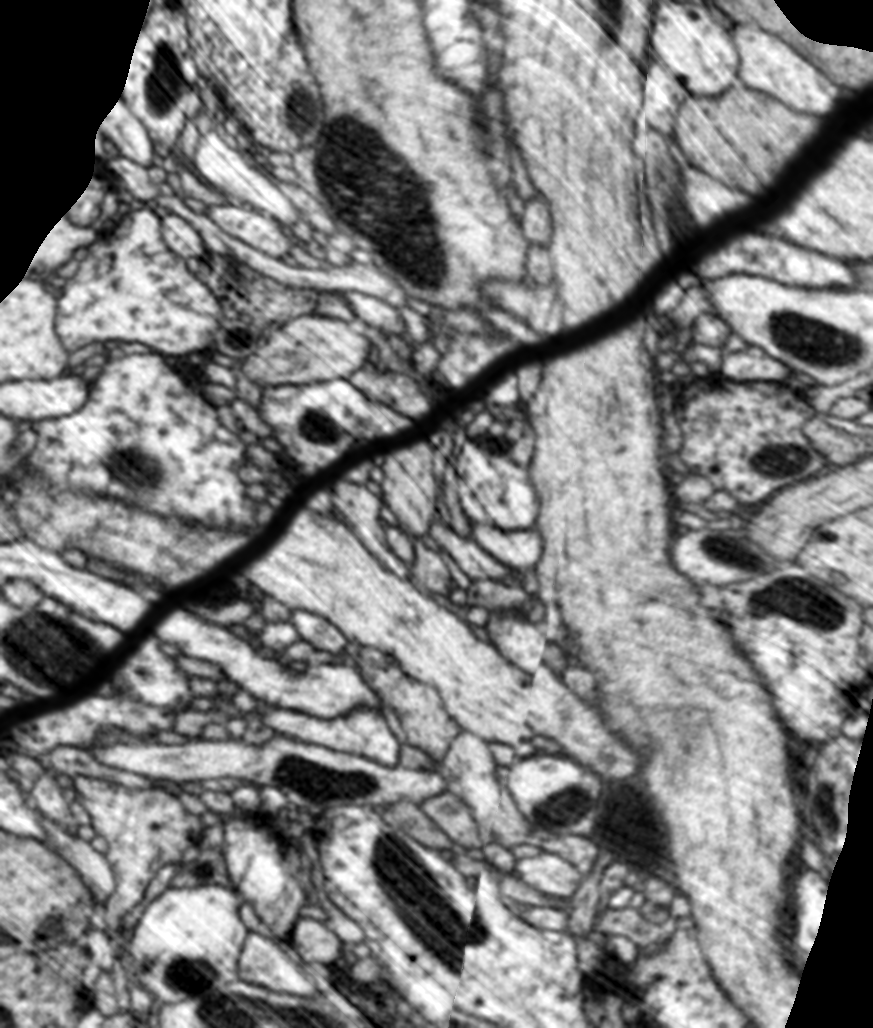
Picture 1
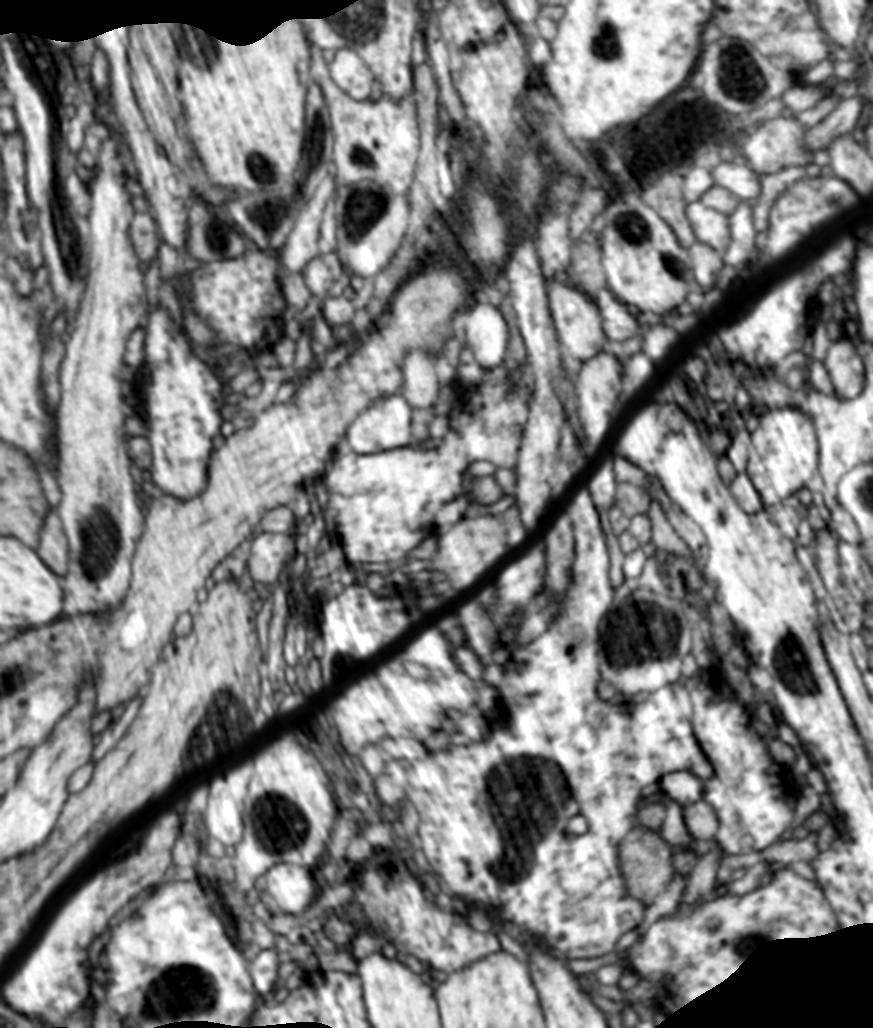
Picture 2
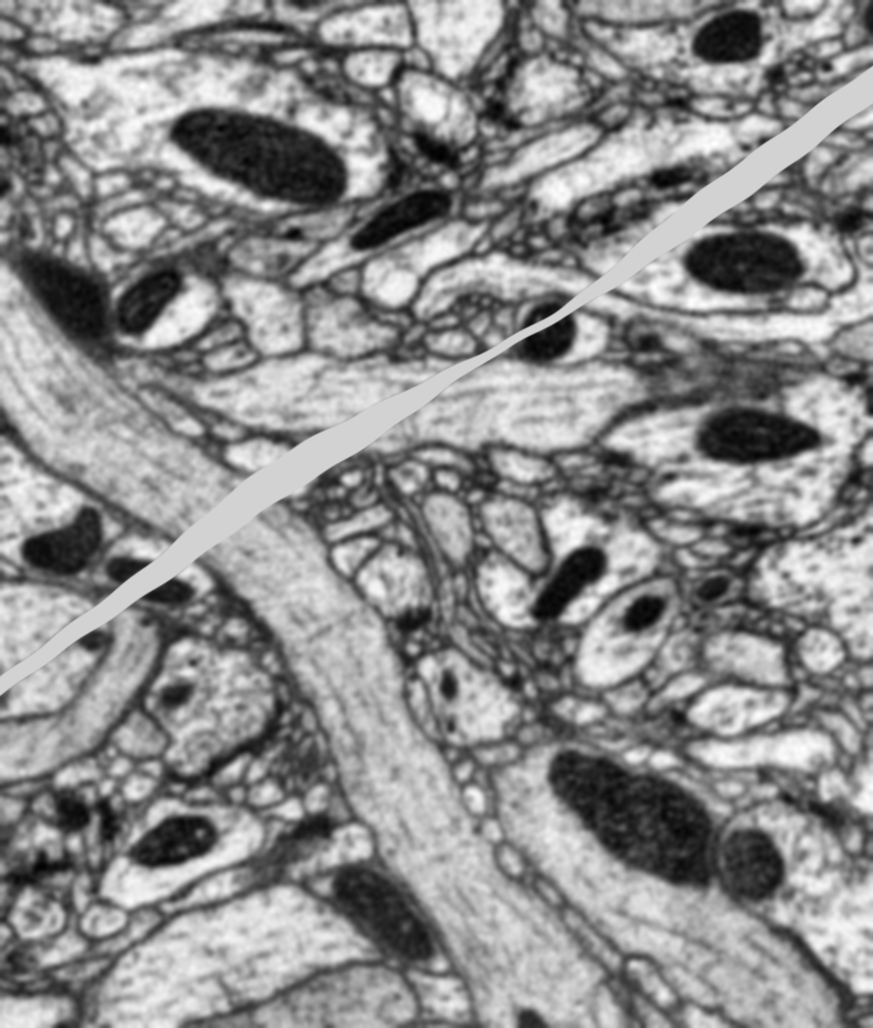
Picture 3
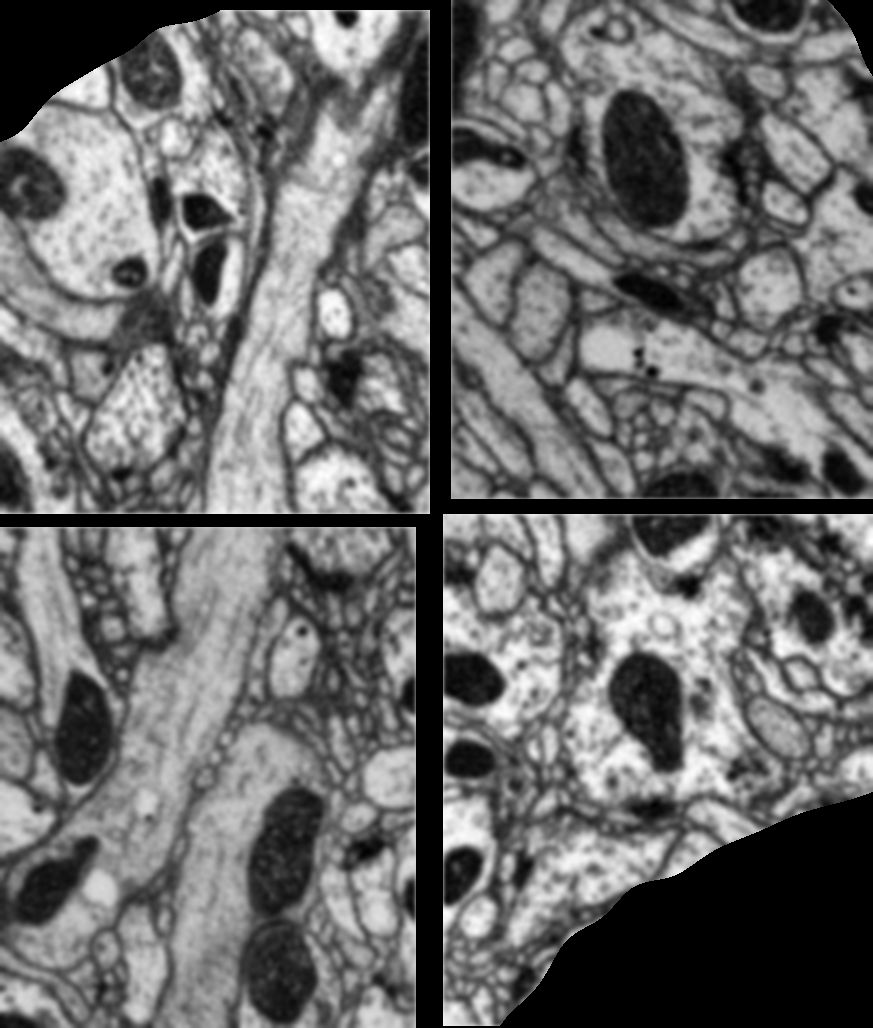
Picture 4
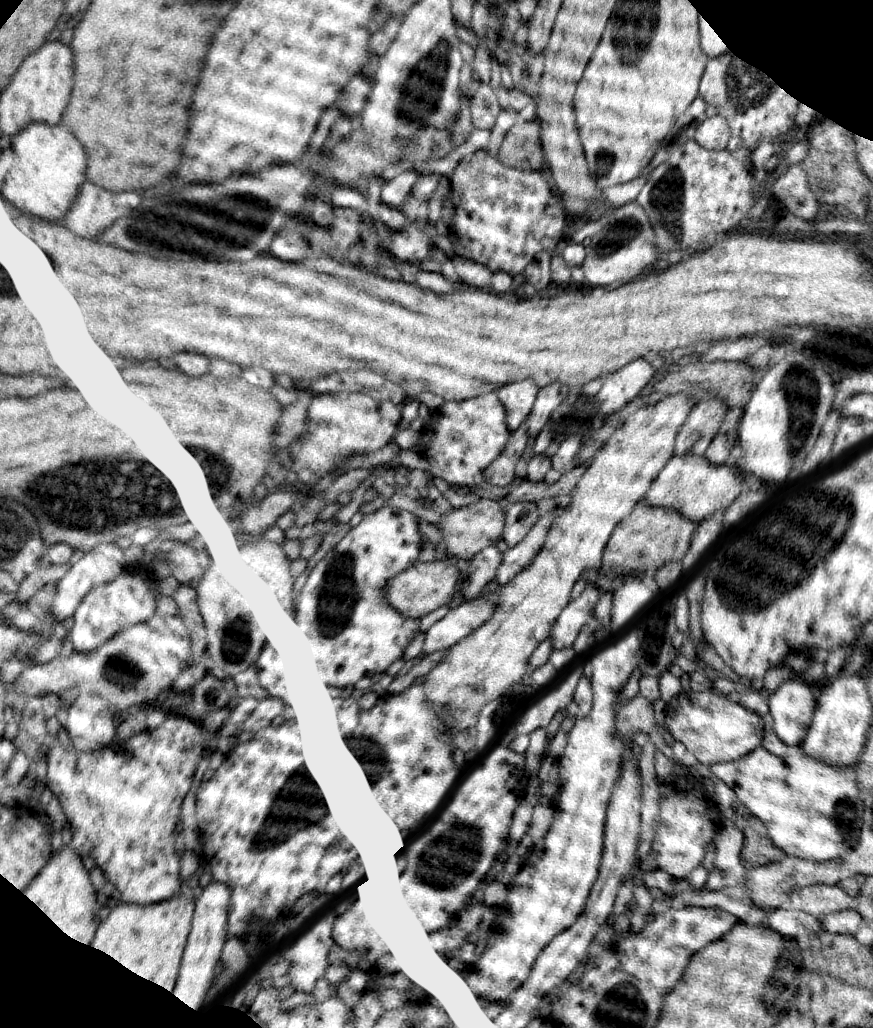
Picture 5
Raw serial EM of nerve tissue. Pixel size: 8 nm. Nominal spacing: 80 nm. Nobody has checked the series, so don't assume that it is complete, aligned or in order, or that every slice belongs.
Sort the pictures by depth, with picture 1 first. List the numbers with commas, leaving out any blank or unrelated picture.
1, 3, 5, 4, 2

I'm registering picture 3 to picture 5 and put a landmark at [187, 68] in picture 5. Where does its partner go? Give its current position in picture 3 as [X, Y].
[274, 1002]

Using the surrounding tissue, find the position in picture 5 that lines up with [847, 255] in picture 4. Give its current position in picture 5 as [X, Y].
[777, 795]

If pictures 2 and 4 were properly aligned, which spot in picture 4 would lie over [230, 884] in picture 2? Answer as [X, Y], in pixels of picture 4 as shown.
[401, 966]

